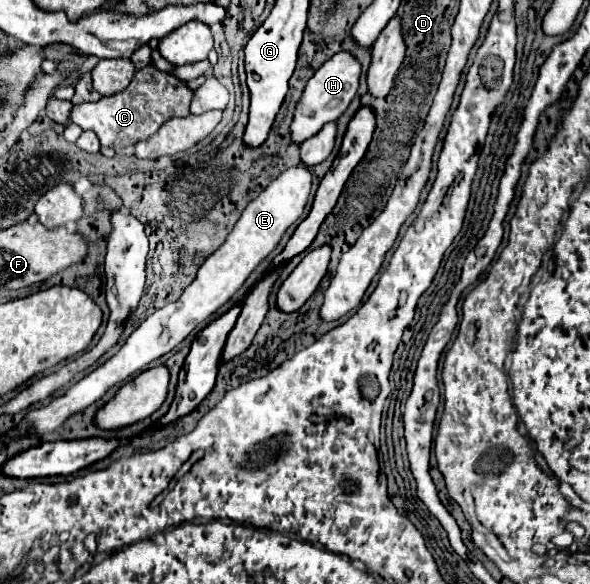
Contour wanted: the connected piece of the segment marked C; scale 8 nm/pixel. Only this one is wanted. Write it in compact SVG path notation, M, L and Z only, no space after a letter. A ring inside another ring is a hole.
M153 64L135 72L131 84L113 96L105 96L99 102L85 102L71 108L71 122L83 130L91 130L101 140L101 146L133 146L135 142L149 138L155 130L173 116L187 116L191 92L185 82L175 76L157 70Z

